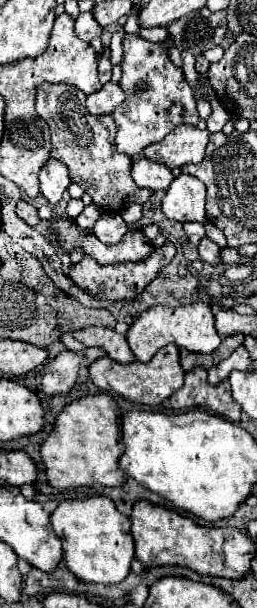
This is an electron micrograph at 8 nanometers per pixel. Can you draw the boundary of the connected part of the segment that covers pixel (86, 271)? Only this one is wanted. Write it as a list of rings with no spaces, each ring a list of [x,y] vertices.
[[[166,243],[162,249],[154,249],[154,253],[150,257],[146,257],[146,261],[140,261],[140,263],[112,263],[112,265],[100,265],[100,263],[96,263],[94,257],[84,255],[84,259],[80,263],[70,265],[68,277],[80,289],[92,293],[94,297],[98,297],[102,301],[130,301],[130,299],[136,299],[138,293],[142,293],[146,289],[148,281],[156,279],[158,271],[162,271],[162,267],[166,267],[172,261],[174,253],[176,253],[174,245]]]

